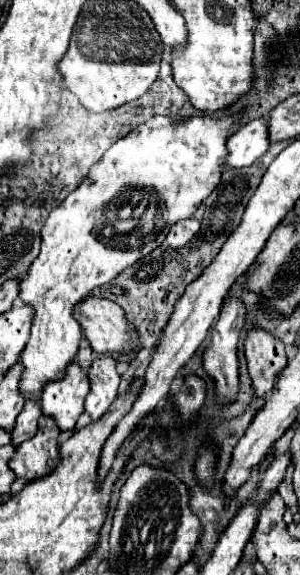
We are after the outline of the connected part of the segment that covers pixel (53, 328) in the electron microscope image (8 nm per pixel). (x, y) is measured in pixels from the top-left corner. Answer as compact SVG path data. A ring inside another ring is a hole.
M161 115L149 119L113 143L103 159L91 167L83 183L49 213L41 229L41 251L19 285L21 301L35 309L31 337L21 353L21 365L25 369L19 391L25 399L39 401L47 383L63 379L67 365L77 357L81 341L81 325L73 319L73 307L95 287L107 285L117 277L115 247L105 247L105 243L97 239L97 231L101 231L101 215L105 213L105 207L109 207L109 199L117 197L121 191L151 189L157 191L163 201L163 215L169 227L181 219L193 217L199 203L217 187L223 165L237 169L249 167L269 147L265 119L261 117L245 125L241 125L241 119L241 115L223 119L189 117L185 121ZM233 125L235 129L241 125L241 129L233 133Z

